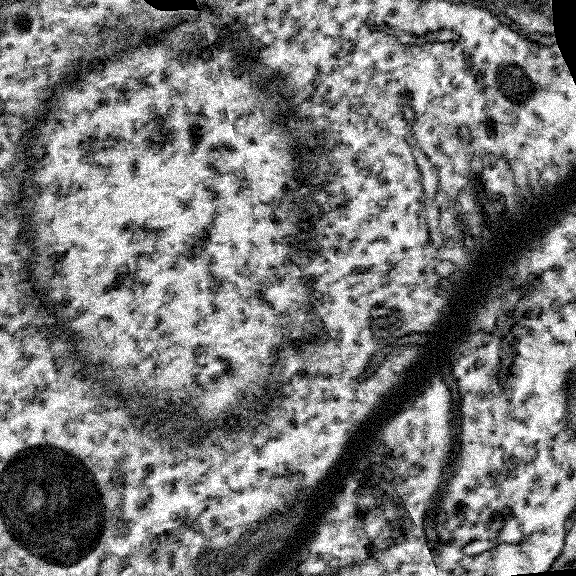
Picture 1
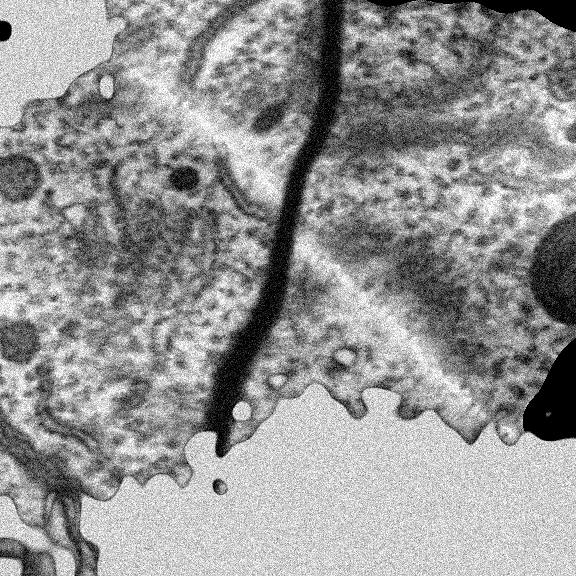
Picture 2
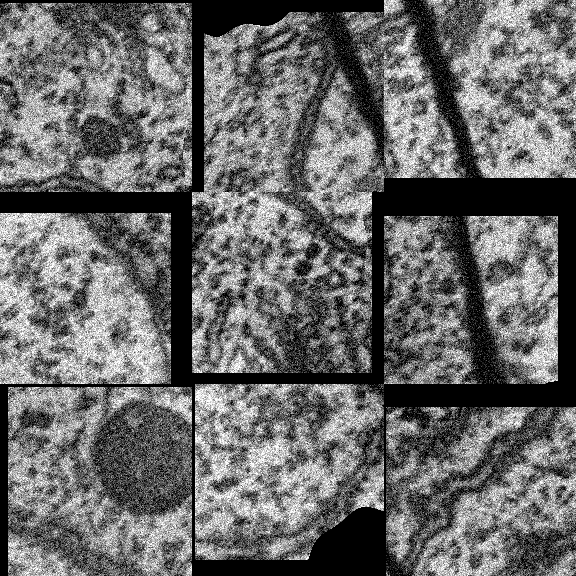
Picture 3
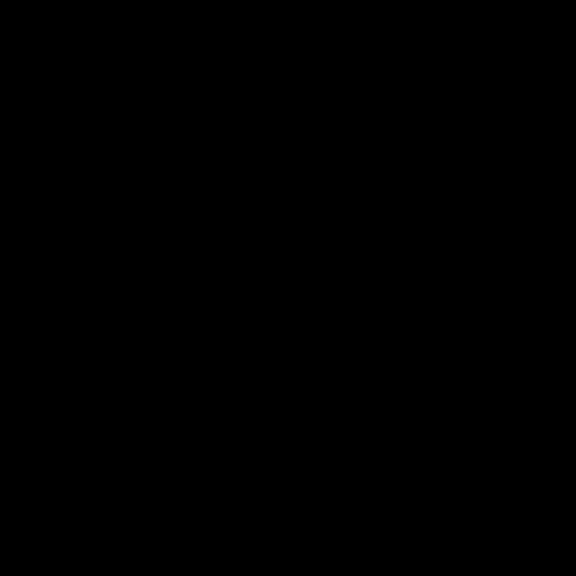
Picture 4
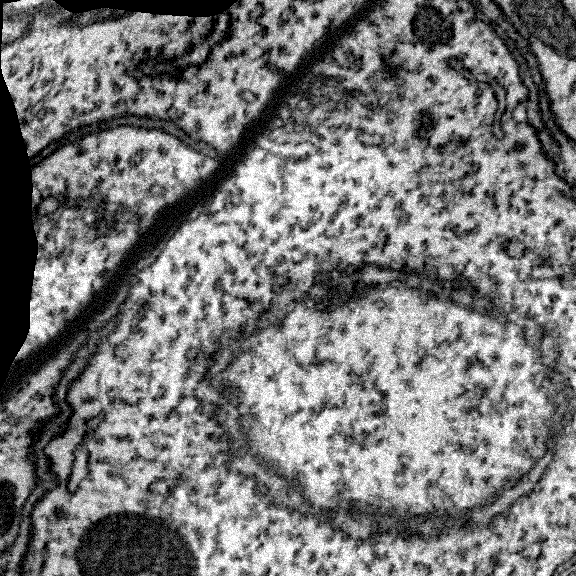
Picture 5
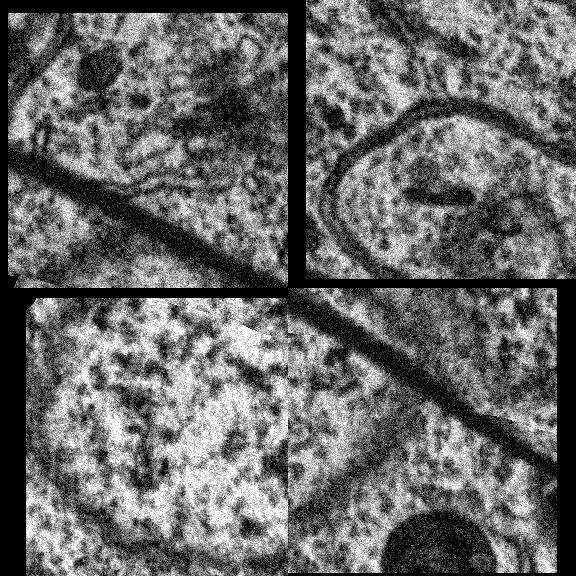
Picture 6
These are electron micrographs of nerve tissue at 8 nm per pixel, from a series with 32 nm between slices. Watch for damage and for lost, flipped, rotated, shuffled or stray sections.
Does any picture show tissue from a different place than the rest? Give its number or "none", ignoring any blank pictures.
none

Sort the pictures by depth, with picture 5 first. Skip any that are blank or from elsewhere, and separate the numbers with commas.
5, 2, 1, 6, 3

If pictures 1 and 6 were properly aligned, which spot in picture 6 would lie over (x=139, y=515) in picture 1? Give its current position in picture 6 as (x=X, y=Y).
(x=460, y=478)

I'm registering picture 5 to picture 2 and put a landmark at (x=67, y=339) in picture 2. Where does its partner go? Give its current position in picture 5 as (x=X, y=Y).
(x=413, y=68)

